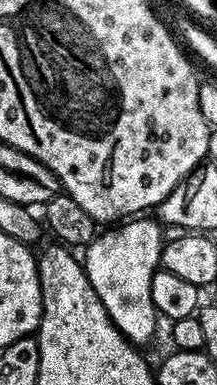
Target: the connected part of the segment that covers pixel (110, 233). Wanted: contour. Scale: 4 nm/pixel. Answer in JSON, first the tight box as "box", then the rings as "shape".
{"box":[84,217,164,345],"shape":[[[134,217],[103,230],[84,251],[86,276],[92,289],[96,289],[96,297],[100,297],[118,332],[135,345],[148,342],[160,324],[160,316],[152,305],[152,277],[162,261],[164,227],[161,222],[146,218],[150,217]]]}

